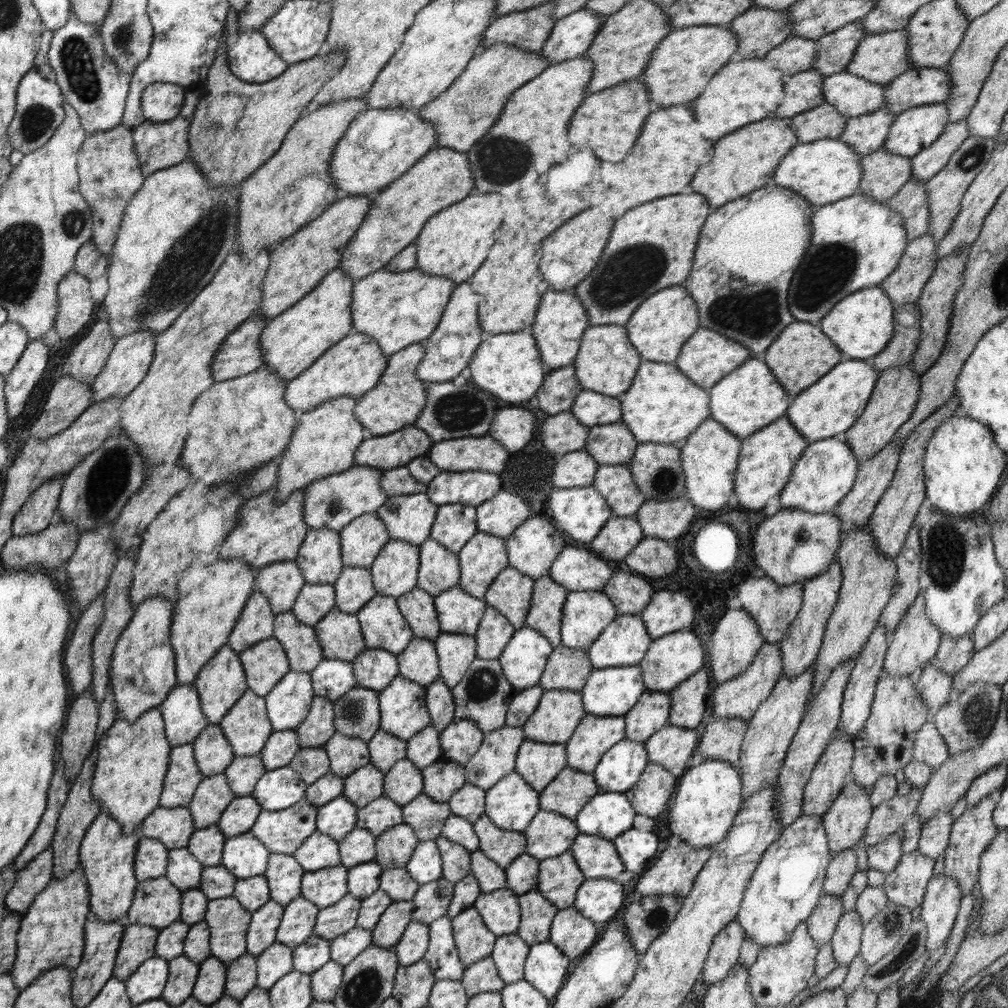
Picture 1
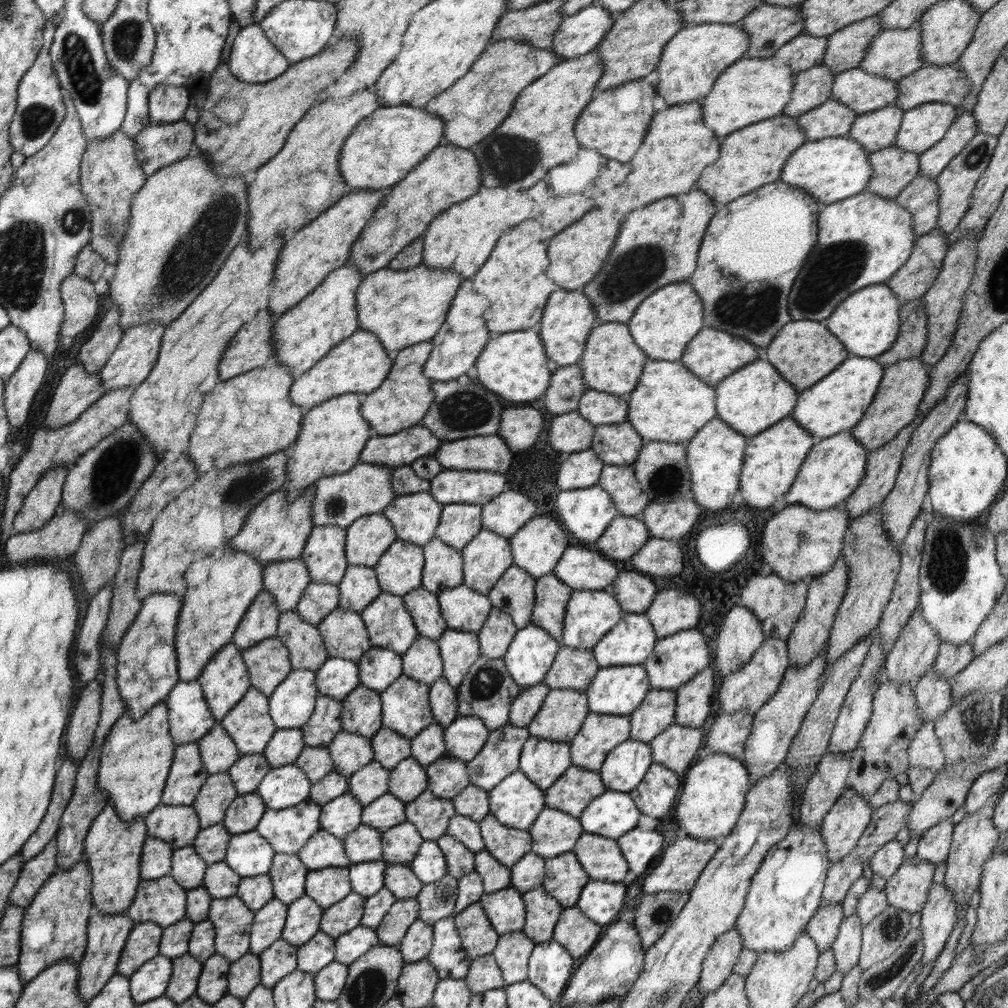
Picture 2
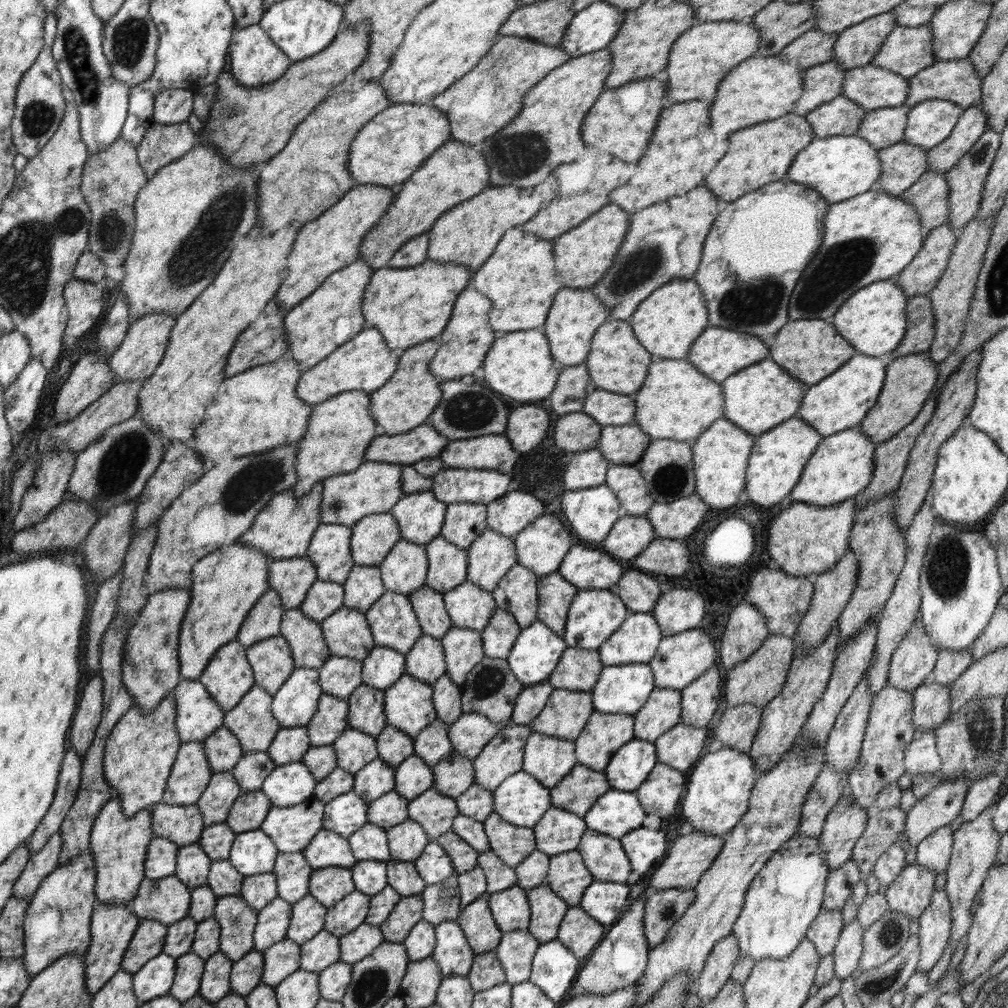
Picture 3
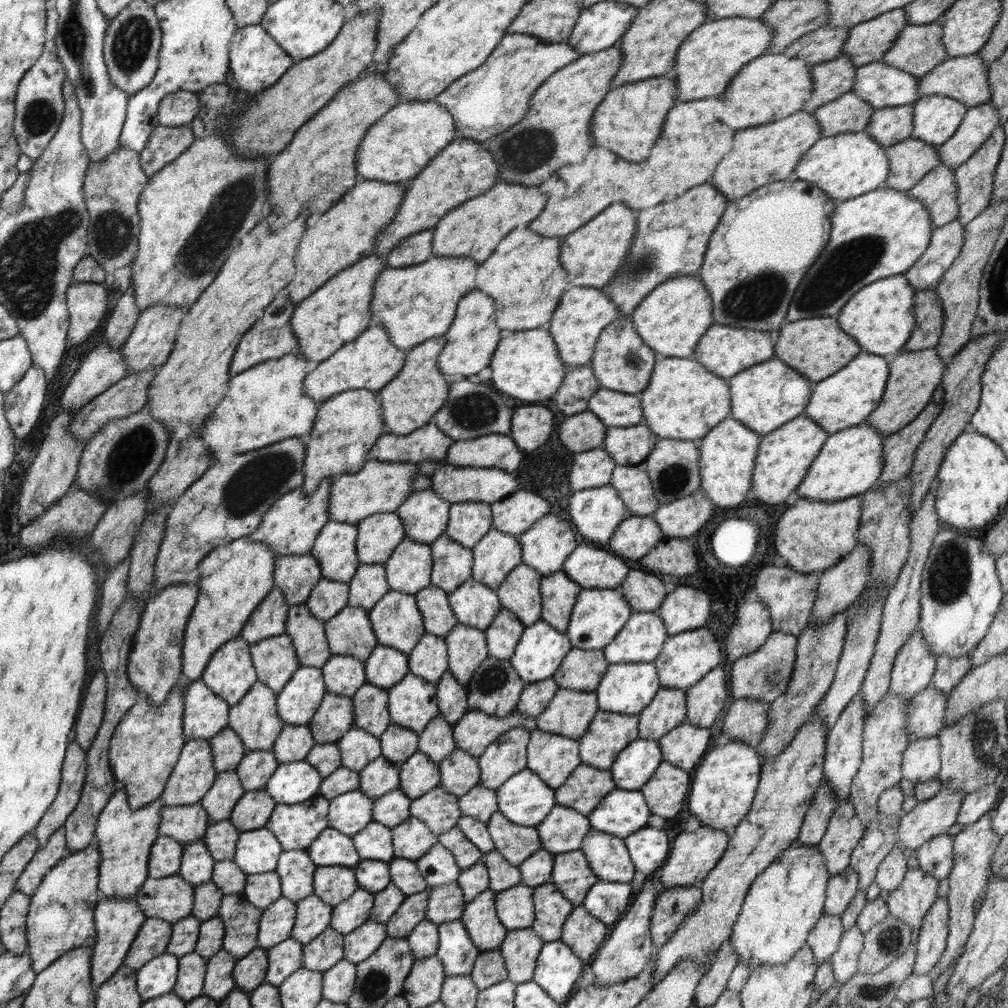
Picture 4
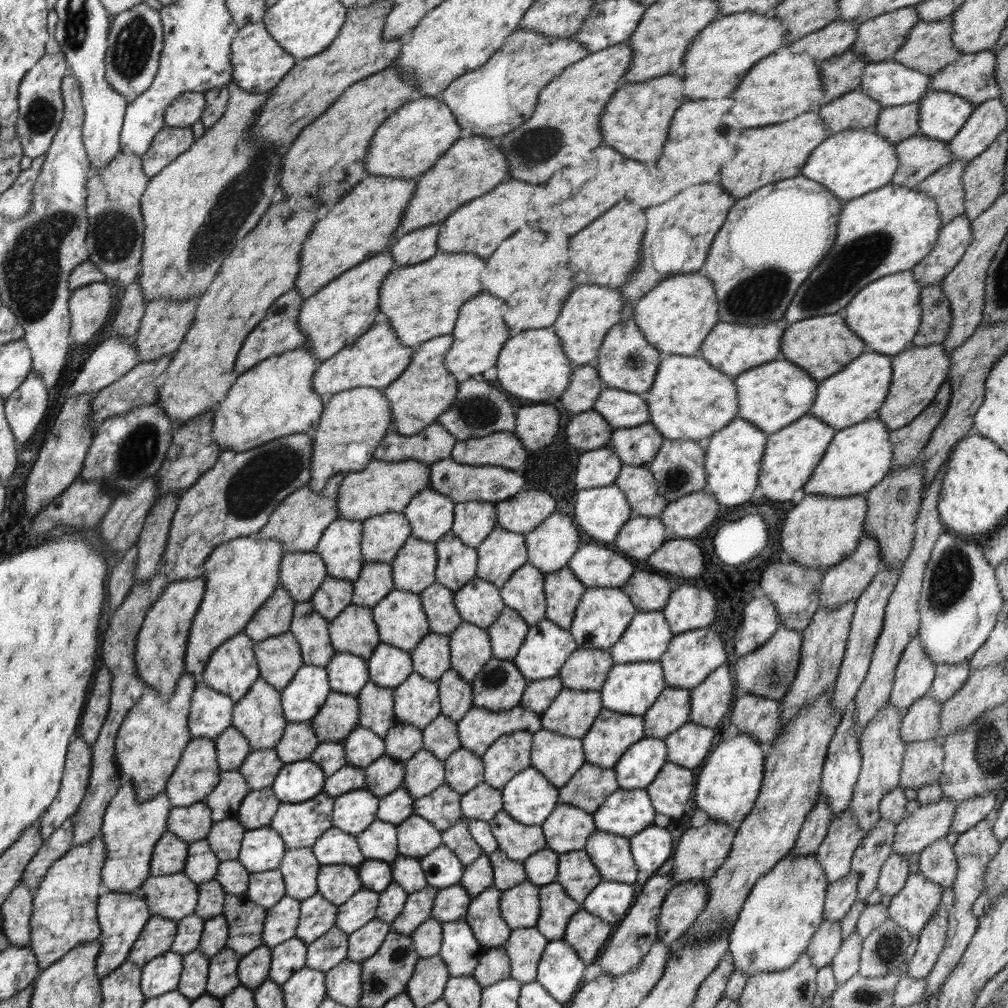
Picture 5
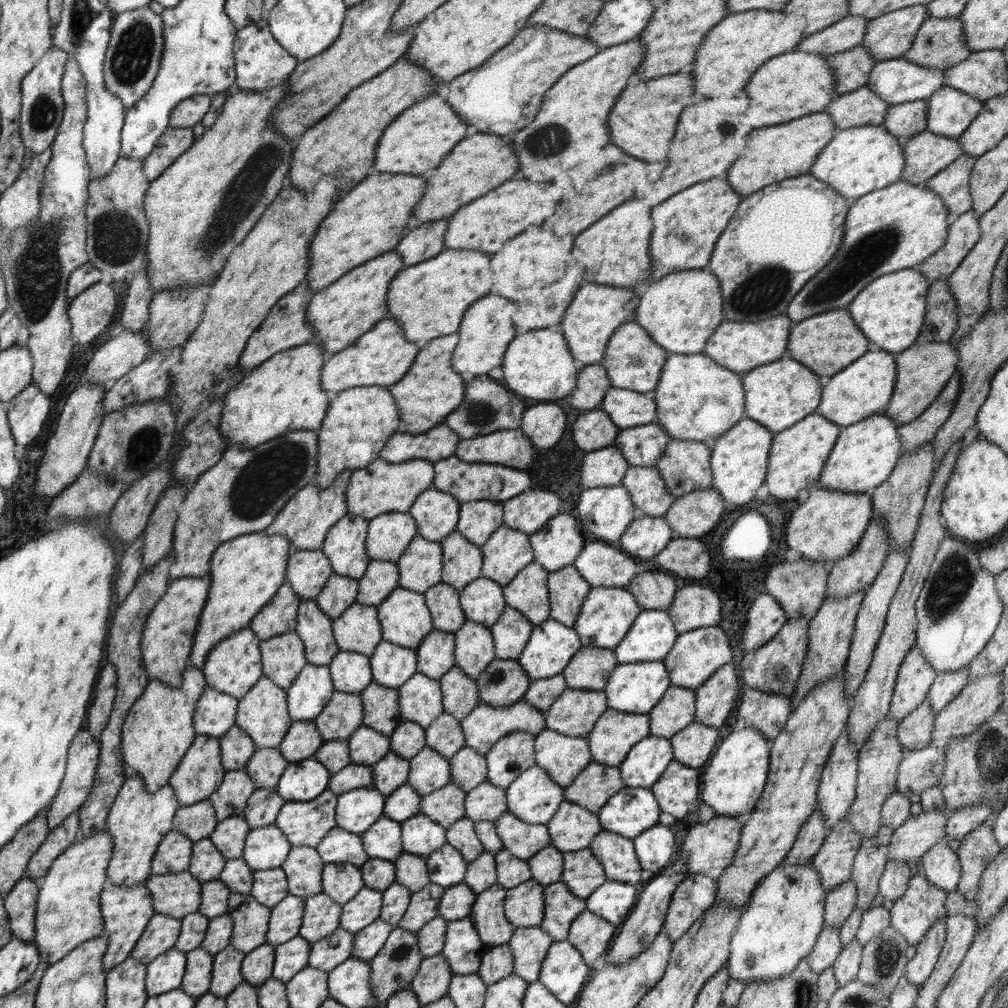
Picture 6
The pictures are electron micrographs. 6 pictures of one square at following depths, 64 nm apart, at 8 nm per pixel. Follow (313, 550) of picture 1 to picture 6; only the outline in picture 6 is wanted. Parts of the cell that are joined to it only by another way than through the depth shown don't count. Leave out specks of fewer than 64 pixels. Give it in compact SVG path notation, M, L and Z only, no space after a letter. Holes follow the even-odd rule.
M346 513L328 532L320 548L330 560L333 573L360 580L371 564L366 549L369 520Z

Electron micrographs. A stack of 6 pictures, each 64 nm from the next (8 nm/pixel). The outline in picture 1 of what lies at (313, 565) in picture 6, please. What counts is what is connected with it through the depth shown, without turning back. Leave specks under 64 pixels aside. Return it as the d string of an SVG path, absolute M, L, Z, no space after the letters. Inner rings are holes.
M278 561L257 572L256 590L268 597L275 615L289 612L306 584L300 566L294 561Z

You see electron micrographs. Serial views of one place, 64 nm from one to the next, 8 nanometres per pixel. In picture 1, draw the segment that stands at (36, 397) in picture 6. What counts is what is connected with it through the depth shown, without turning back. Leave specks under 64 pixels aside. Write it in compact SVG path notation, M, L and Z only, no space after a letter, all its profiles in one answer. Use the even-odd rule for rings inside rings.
M40 340L29 341L12 372L5 376L5 398L9 418L18 418L42 378L48 362L49 348Z

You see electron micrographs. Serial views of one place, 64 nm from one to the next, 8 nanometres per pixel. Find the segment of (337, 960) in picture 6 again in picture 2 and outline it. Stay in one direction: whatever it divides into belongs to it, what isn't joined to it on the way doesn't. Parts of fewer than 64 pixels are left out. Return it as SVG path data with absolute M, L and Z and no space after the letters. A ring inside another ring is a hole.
M318 931L310 940L297 947L296 969L317 973L328 966L336 958L336 945L334 937Z

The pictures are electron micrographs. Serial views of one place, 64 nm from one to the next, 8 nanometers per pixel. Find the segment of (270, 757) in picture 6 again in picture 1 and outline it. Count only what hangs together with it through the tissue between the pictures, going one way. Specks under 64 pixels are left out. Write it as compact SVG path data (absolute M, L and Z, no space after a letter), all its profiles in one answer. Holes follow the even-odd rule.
M260 754L252 756L235 755L223 773L226 775L226 781L228 781L234 796L243 797L254 792L260 776L266 771Z

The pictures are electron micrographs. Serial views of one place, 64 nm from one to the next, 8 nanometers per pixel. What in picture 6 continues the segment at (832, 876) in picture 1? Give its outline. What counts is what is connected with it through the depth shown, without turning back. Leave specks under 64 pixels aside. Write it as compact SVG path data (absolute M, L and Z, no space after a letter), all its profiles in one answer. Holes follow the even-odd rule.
M852 878L838 888L825 893L825 924L840 929L844 921L857 908L857 888Z

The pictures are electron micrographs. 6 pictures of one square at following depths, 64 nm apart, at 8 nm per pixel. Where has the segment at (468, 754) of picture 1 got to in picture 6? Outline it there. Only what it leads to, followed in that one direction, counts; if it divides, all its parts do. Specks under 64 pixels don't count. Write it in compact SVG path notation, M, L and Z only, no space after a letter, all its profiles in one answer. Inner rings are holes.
M522 698L514 702L514 704L504 706L494 706L480 702L466 718L460 721L460 725L462 725L462 731L464 731L465 745L480 754L486 755L490 752L490 748L504 736L514 732L526 732L533 735L542 732L542 730L546 729L544 718L545 713Z

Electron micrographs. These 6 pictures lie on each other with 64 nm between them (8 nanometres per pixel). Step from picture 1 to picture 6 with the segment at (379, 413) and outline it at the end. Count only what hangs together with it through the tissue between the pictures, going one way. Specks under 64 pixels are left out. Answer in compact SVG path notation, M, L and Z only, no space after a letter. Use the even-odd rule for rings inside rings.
M454 333L425 342L424 346L420 346L408 372L394 385L389 386L400 413L401 429L404 428L404 431L415 435L422 434L436 424L444 423L444 418L464 402L466 382L452 367L452 352L459 341L460 334Z

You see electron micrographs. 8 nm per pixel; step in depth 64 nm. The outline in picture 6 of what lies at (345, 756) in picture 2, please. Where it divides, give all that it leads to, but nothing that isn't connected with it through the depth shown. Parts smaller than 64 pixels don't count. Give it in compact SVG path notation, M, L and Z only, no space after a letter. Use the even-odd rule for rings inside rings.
M362 724L349 736L352 763L372 766L390 752L390 737Z

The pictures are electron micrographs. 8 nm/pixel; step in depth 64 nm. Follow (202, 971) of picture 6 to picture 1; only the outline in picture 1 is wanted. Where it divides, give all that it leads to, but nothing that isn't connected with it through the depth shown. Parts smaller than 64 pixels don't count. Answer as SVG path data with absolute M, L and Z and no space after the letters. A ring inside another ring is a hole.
M182 954L168 959L168 972L167 982L159 998L175 1007L192 994L200 965Z

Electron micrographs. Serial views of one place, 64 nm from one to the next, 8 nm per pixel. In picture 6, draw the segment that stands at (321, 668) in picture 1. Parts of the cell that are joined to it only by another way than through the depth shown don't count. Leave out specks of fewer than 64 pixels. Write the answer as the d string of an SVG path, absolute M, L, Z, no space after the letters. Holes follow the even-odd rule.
M338 651L328 665L335 691L362 693L372 682L370 657L352 651Z

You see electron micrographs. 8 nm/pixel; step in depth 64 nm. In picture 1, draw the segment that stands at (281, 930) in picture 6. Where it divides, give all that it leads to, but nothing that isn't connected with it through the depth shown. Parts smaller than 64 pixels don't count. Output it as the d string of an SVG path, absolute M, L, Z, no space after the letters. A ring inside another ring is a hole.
M270 899L256 912L251 913L250 926L246 934L246 953L257 957L276 940L276 930L282 922L284 907Z

